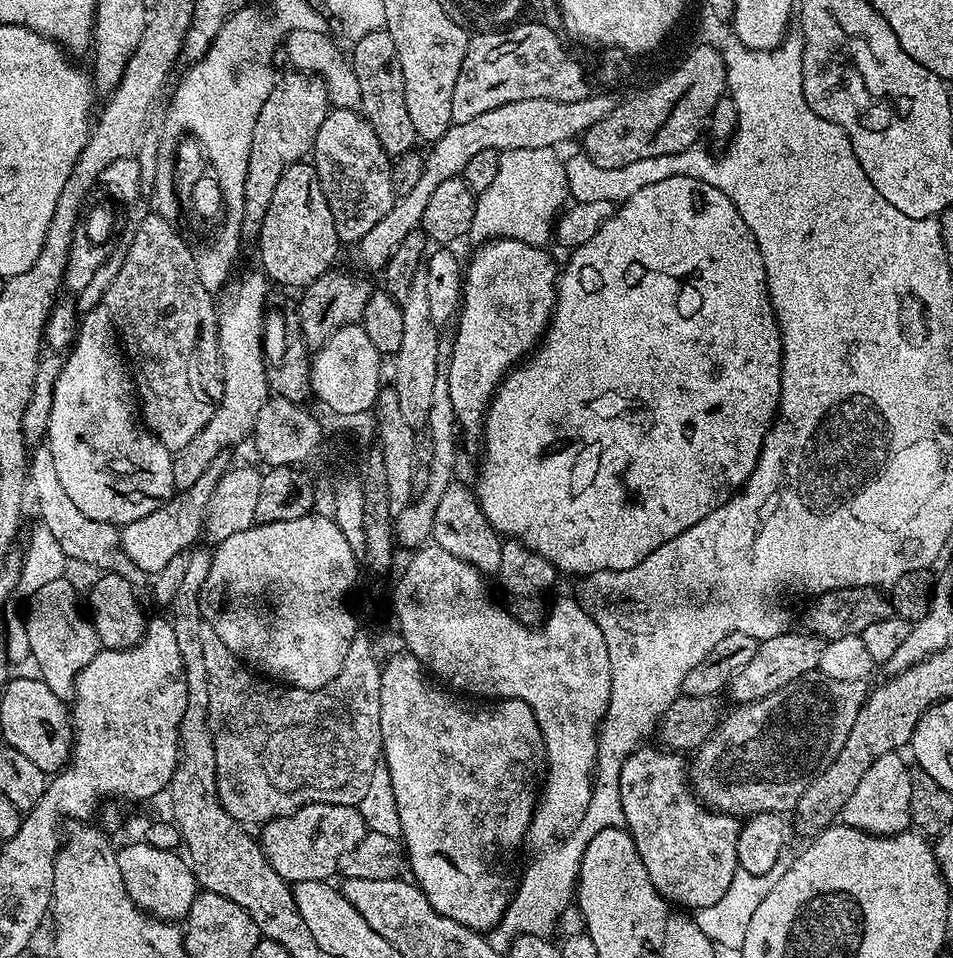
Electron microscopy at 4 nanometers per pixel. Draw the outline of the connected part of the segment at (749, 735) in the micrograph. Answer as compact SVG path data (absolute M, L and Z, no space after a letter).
M817 670L810 673L809 676L803 676L790 682L790 686L782 686L782 690L774 690L774 694L766 694L766 698L758 698L749 704L736 704L732 714L725 715L721 719L720 723L716 725L716 731L712 733L712 737L701 748L696 749L687 765L690 787L695 792L696 799L704 807L711 808L713 812L723 812L726 816L737 818L754 816L757 812L791 813L796 807L798 798L802 798L802 790L806 790L806 786L810 786L812 779L822 770L826 770L826 766L830 766L830 762L834 762L834 758L838 758L842 746L846 746L846 738L850 738L850 726L854 726L854 718L858 718L858 710L864 705L864 699L868 697L869 691L869 685L865 681L842 682L842 678L826 678L826 674Z

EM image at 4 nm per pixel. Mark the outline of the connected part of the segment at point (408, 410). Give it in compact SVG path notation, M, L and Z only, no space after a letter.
M421 270L414 278L414 286L410 286L410 294L406 294L406 298L400 305L402 310L402 346L398 346L398 350L394 353L396 360L392 364L392 380L391 387L396 389L398 394L398 410L402 410L402 418L406 418L406 422L413 430L420 430L427 425L430 418L430 408L433 405L433 389L434 382L442 375L442 358L440 362L440 336L437 325L432 323L430 318L430 301L426 298L426 282L428 278L427 271Z

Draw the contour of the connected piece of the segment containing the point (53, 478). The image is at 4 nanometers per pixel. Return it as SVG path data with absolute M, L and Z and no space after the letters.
M40 446L30 456L30 488L40 499L39 523L46 526L54 534L58 546L67 554L69 561L81 560L84 564L93 564L104 572L117 572L126 582L130 582L133 588L140 590L146 584L146 573L138 570L130 558L120 551L120 528L115 524L98 522L94 518L86 518L70 498L66 498L66 490L62 490L62 482L58 482L58 474L52 469L52 455L46 446Z

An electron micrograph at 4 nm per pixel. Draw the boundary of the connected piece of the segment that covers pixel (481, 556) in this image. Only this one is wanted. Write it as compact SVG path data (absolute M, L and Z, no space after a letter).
M452 482L438 501L434 512L431 543L442 550L454 554L454 558L462 558L470 566L474 566L482 574L495 574L498 566L502 566L502 546L504 540L495 532L480 509L480 501L473 489L464 484Z

